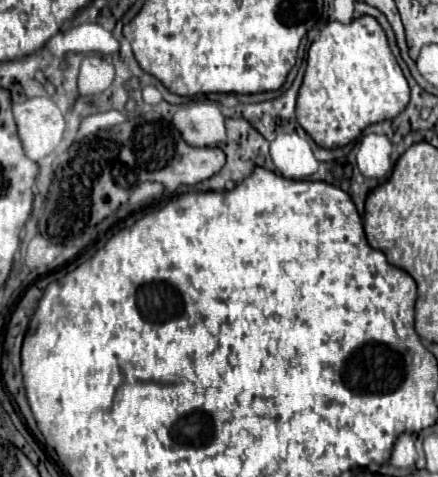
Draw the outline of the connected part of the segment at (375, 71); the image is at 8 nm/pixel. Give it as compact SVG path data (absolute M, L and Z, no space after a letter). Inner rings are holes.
M372 16L350 24L328 22L308 50L306 74L300 86L298 124L322 148L340 148L354 142L370 124L396 118L410 102L410 86L398 66L386 32Z

